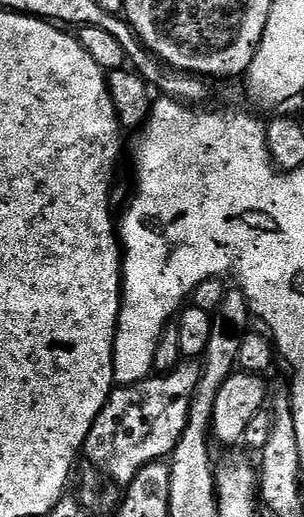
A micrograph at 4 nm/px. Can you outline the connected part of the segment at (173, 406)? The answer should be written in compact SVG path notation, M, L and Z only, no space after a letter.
M180 362L172 372L152 374L136 384L112 388L83 444L82 455L85 460L87 456L87 464L104 477L112 476L110 479L116 485L126 486L137 478L145 465L170 457L185 431L201 372L199 366L186 368L186 363Z

